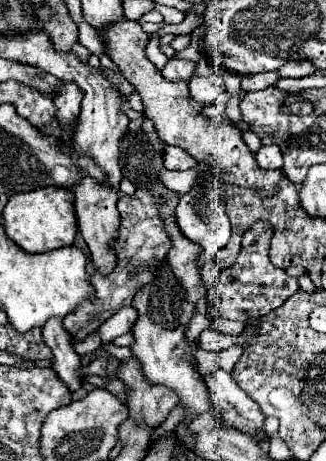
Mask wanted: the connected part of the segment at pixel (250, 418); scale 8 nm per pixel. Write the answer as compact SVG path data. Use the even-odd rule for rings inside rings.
M216 369L210 375L202 375L208 383L214 403L220 409L222 421L238 431L246 431L248 435L256 435L264 427L264 413L260 407L238 387L232 375L224 369Z

